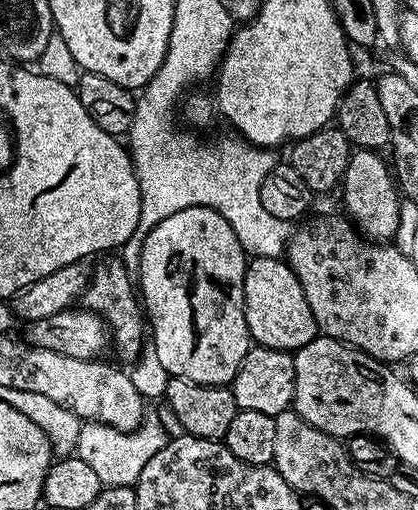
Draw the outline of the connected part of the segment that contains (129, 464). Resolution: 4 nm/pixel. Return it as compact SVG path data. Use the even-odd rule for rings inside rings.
M146 417L134 430L116 430L102 422L86 421L79 432L76 457L83 460L99 476L102 487L133 486L143 472L147 460L165 447L167 433L165 426L157 418Z

